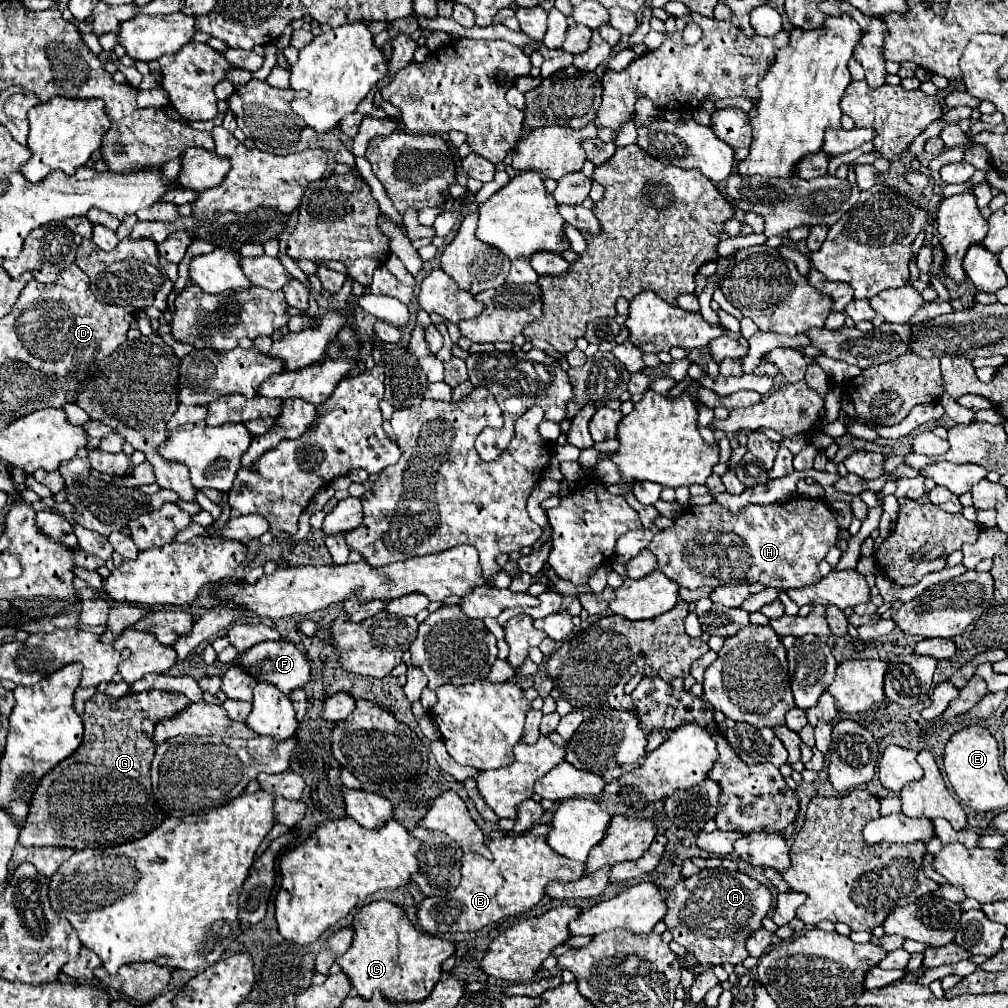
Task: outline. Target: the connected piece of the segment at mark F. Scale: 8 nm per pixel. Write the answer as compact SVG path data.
M286 640L260 642L240 654L238 664L260 682L272 682L284 694L302 688L310 680L310 662L304 650Z

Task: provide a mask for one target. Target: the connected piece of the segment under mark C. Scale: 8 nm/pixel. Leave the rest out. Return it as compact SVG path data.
M372 902L362 906L354 916L354 942L350 950L338 958L356 992L370 998L374 990L384 992L390 1000L424 1000L442 976L442 962L456 952L456 946L438 936L416 928L402 906L392 902Z

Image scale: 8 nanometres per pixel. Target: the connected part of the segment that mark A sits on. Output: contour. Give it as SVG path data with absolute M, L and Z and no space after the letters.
M716 868L716 870L700 870L696 876L686 878L670 890L668 896L668 914L664 918L668 930L672 932L674 940L682 944L688 952L692 952L700 964L740 964L746 960L748 950L746 950L746 940L762 928L762 918L768 916L772 906L772 892L768 886L760 884L758 880L742 874L742 872L730 872L726 868Z

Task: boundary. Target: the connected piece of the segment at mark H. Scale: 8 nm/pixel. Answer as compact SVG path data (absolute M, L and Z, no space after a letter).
M794 496L786 502L776 504L748 504L738 514L732 514L724 506L712 502L706 506L690 506L692 510L684 512L674 520L672 528L666 528L658 536L654 536L648 550L652 550L658 558L658 570L672 578L676 584L684 588L700 588L700 586L736 586L736 584L752 584L760 582L772 588L806 588L822 580L818 562L826 556L830 546L836 544L838 524L830 510L830 506L822 498Z

